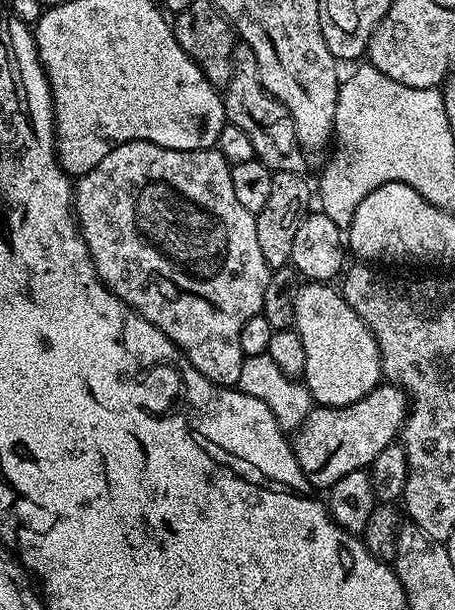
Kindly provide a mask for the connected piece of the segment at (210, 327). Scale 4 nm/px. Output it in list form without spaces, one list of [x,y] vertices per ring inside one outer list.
[[[152,141],[121,143],[121,147],[113,147],[113,151],[109,151],[109,155],[105,155],[105,159],[97,163],[97,167],[93,167],[93,171],[78,178],[73,189],[73,204],[79,233],[89,247],[95,274],[103,280],[104,285],[112,289],[128,307],[138,311],[146,321],[153,323],[153,327],[162,331],[182,351],[183,356],[189,359],[189,363],[197,367],[201,375],[205,375],[205,379],[218,385],[238,386],[244,359],[241,351],[241,327],[245,327],[245,319],[253,319],[262,314],[265,287],[269,287],[273,270],[265,263],[265,255],[261,255],[261,246],[257,243],[256,214],[241,207],[241,202],[233,191],[231,166],[219,153],[218,148],[177,151],[154,145]]]

